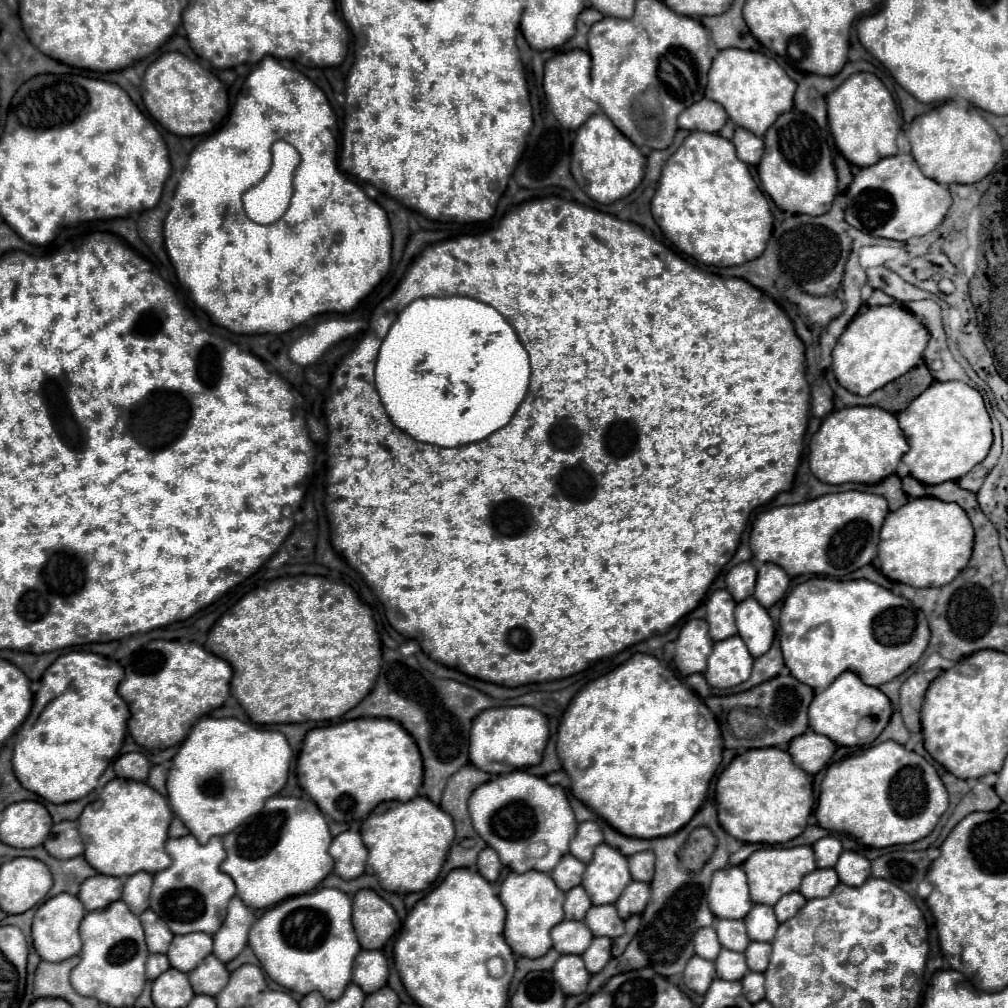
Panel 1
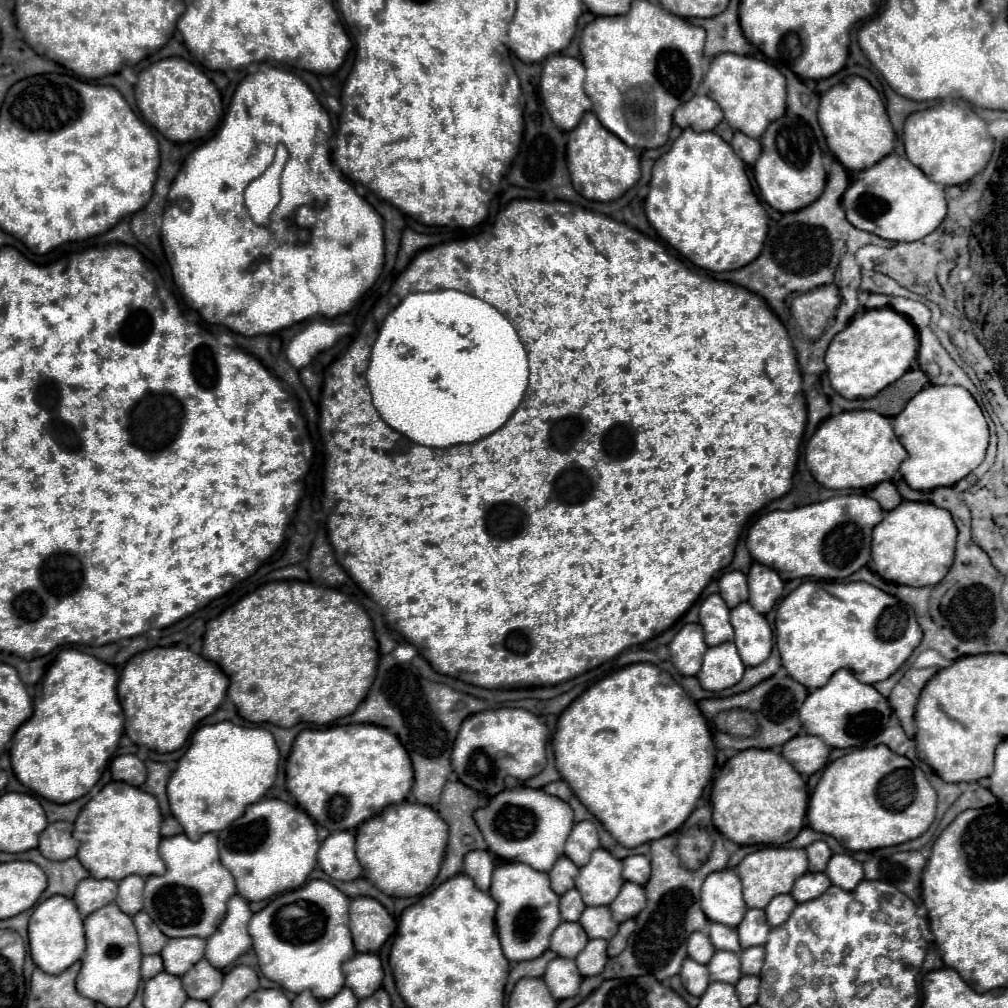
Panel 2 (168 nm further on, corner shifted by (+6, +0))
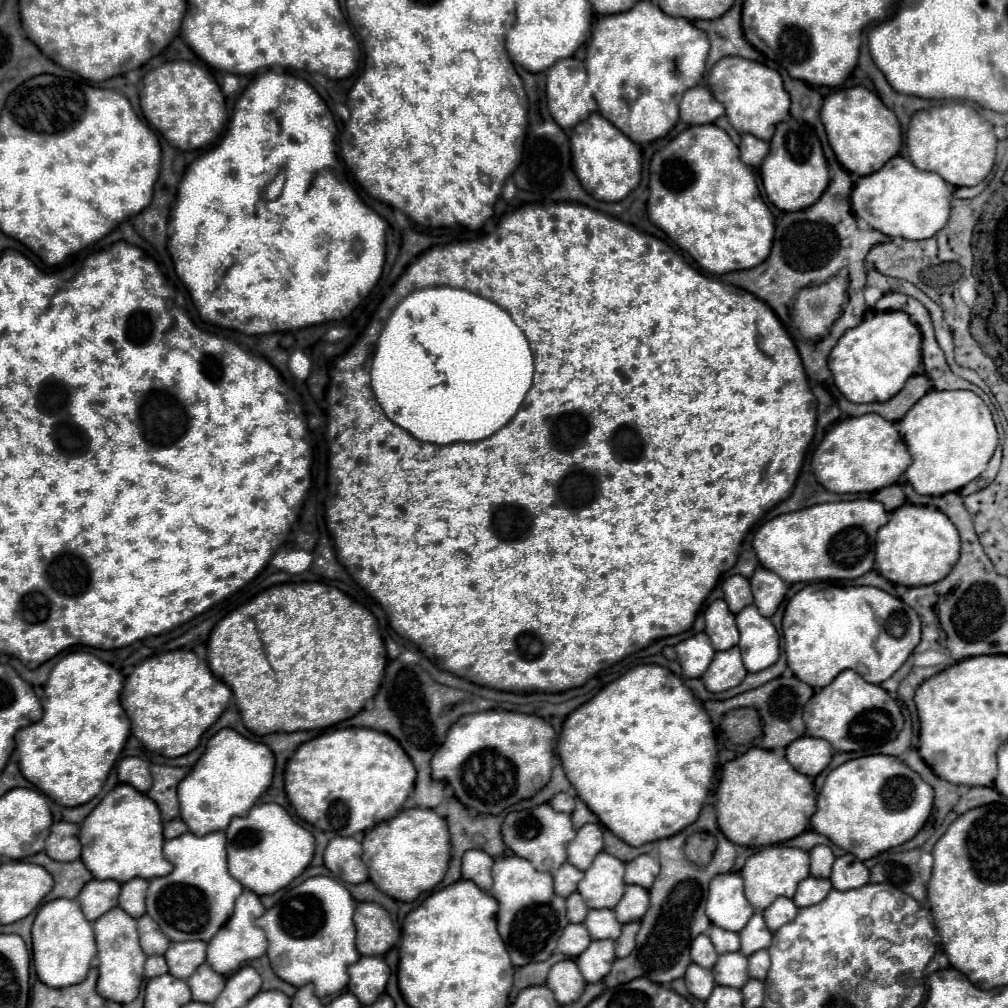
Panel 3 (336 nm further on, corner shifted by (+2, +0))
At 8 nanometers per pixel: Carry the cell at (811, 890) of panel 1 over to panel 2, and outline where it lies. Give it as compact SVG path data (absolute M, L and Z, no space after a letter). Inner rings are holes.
M804 873L800 879L796 879L794 889L792 889L792 897L798 903L804 903L804 901L820 897L830 885L832 883L826 877L826 873Z

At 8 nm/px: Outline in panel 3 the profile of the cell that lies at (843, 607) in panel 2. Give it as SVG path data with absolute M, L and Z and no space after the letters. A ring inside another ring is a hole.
M826 581L806 585L788 601L782 631L788 667L814 689L826 687L844 669L854 669L868 683L880 685L920 643L920 619L898 597L878 587L840 587Z

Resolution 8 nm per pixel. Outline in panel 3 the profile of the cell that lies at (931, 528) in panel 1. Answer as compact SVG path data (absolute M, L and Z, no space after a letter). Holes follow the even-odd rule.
M906 503L890 513L890 521L880 527L875 542L874 571L892 583L918 587L942 581L960 557L960 535L952 521L934 507Z

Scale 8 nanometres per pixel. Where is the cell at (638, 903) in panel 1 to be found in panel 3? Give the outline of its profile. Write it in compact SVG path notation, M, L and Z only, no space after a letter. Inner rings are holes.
M628 885L624 897L616 905L616 917L620 923L630 923L630 921L640 921L644 913L648 911L648 891L644 887Z

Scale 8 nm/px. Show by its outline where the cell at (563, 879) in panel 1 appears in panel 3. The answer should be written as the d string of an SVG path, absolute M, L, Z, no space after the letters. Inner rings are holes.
M564 863L560 869L556 869L554 873L554 891L560 895L560 897L568 897L576 891L580 879L584 877L584 873L576 867L572 867L570 863Z

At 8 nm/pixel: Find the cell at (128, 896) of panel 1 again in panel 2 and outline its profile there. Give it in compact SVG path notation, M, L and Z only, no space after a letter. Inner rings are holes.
M130 875L120 881L118 887L118 897L116 905L126 913L126 915L136 915L142 909L142 893L144 893L144 877L140 875Z

